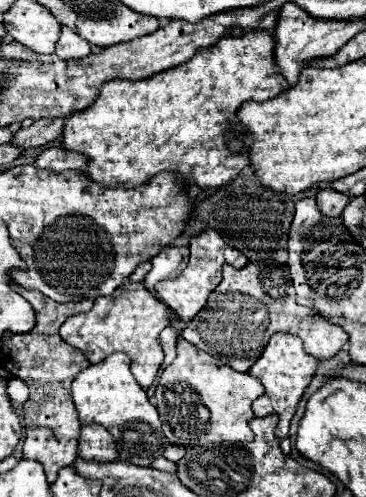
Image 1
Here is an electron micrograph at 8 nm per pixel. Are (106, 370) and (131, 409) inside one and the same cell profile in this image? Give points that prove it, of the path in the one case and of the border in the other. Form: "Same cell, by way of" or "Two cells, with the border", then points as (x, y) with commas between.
Same cell, by way of (121, 394)

